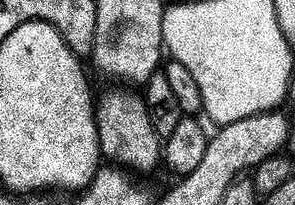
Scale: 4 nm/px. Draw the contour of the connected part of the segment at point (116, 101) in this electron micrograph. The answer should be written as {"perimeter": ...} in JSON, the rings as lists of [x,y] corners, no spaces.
{"perimeter":[[[115,91],[96,108],[100,154],[125,169],[153,169],[162,162],[163,141],[154,131],[144,98],[129,91]]]}

